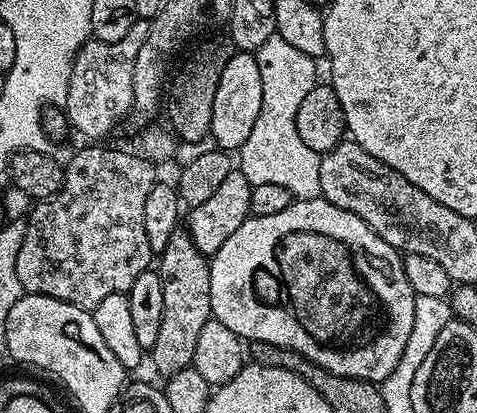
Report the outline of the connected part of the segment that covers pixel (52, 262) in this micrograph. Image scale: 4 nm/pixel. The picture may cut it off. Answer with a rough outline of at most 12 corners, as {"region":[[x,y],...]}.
{"region":[[66,161],[26,217],[24,293],[90,310],[152,267],[156,165]]}

